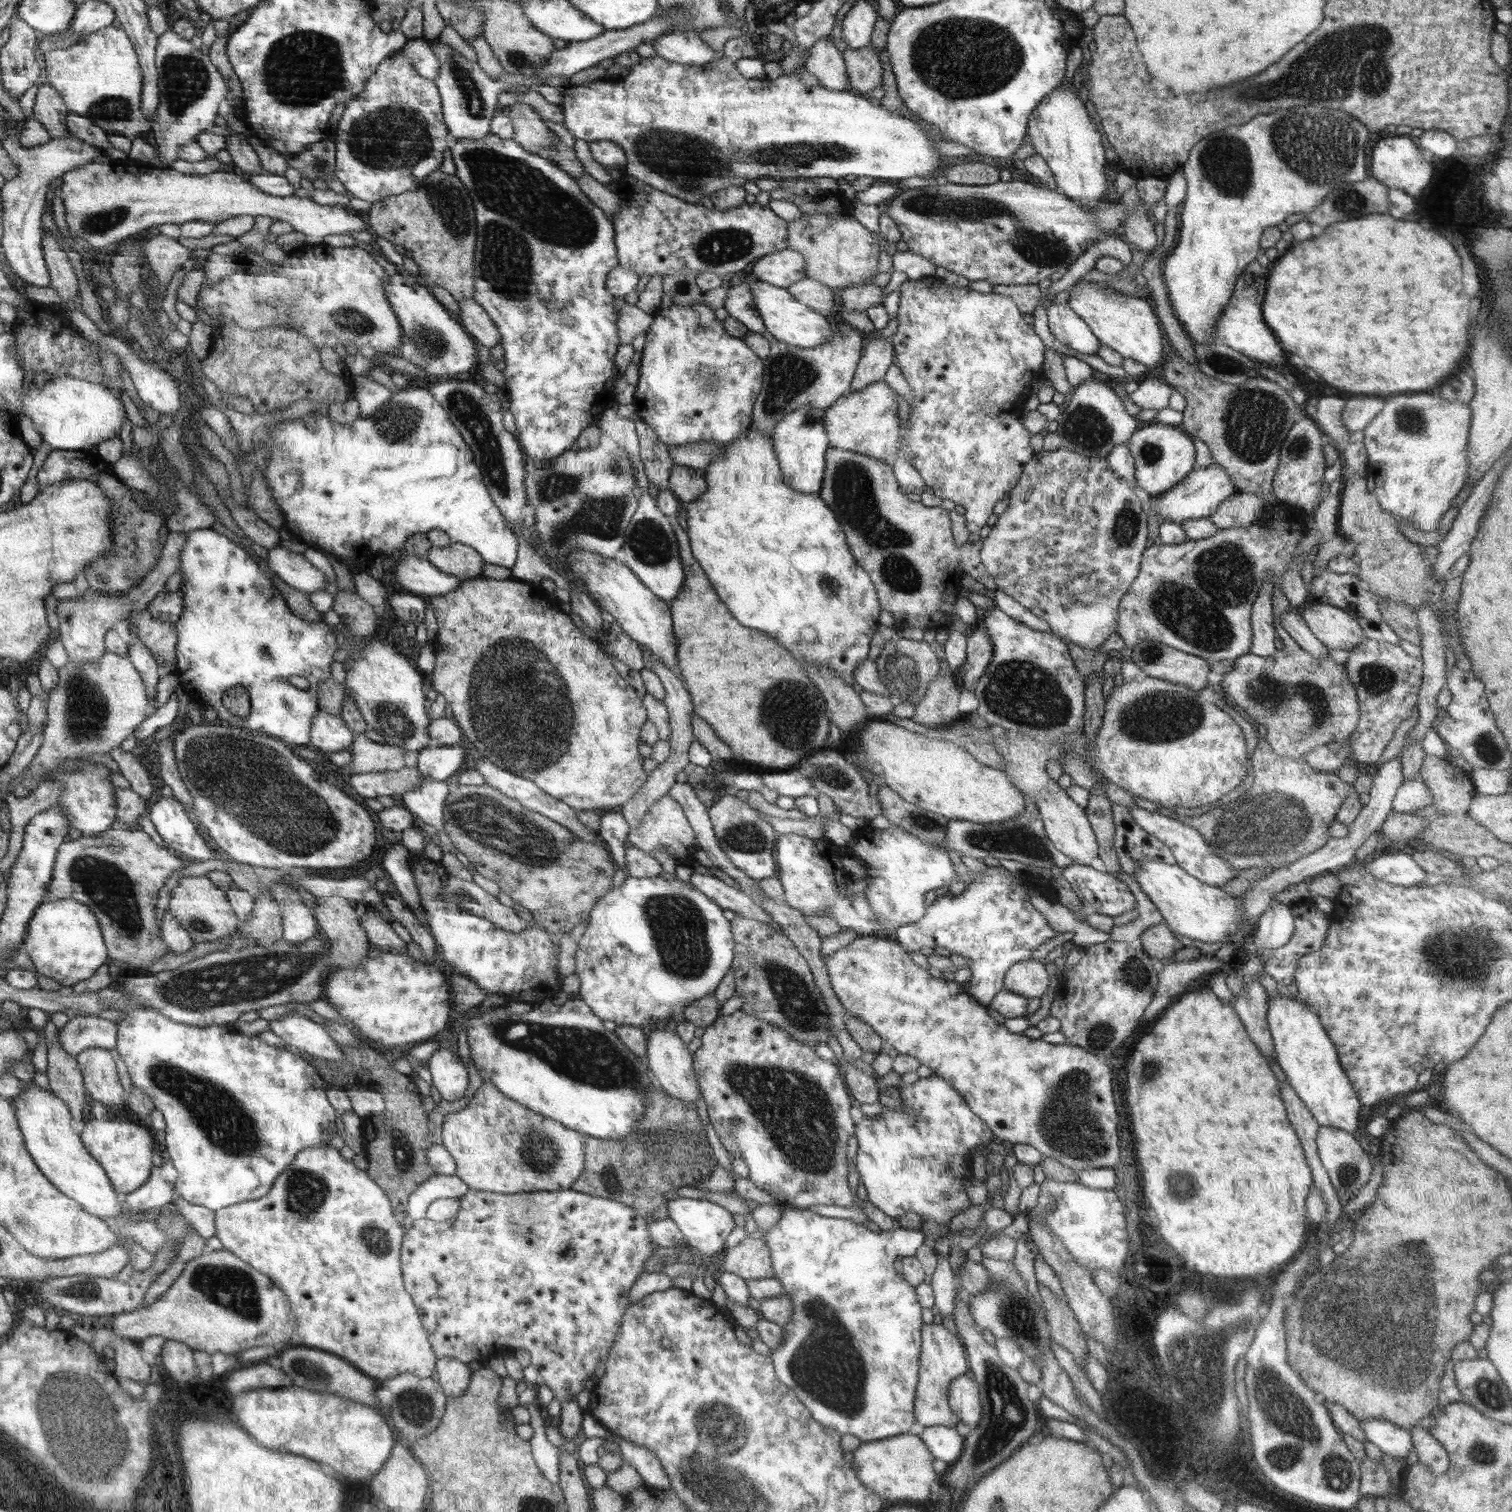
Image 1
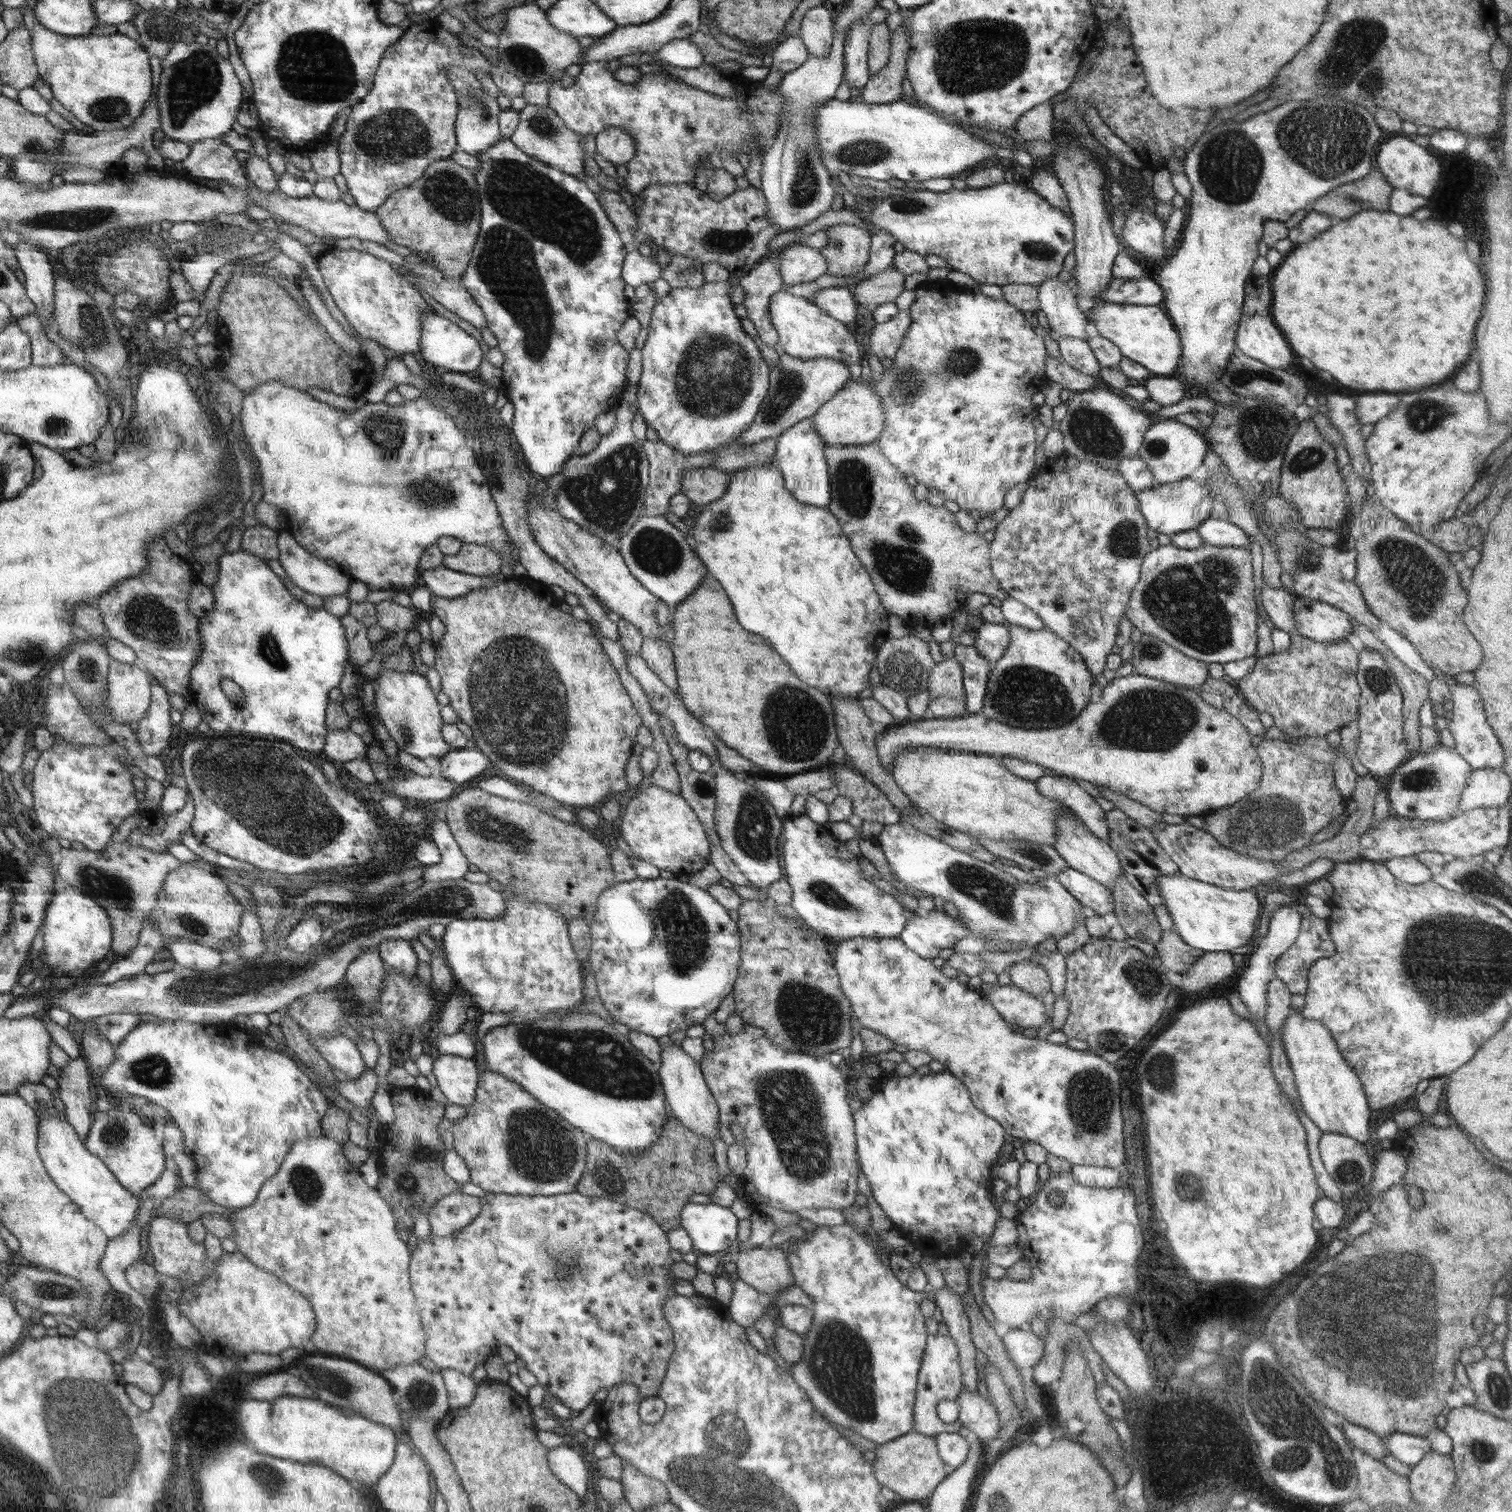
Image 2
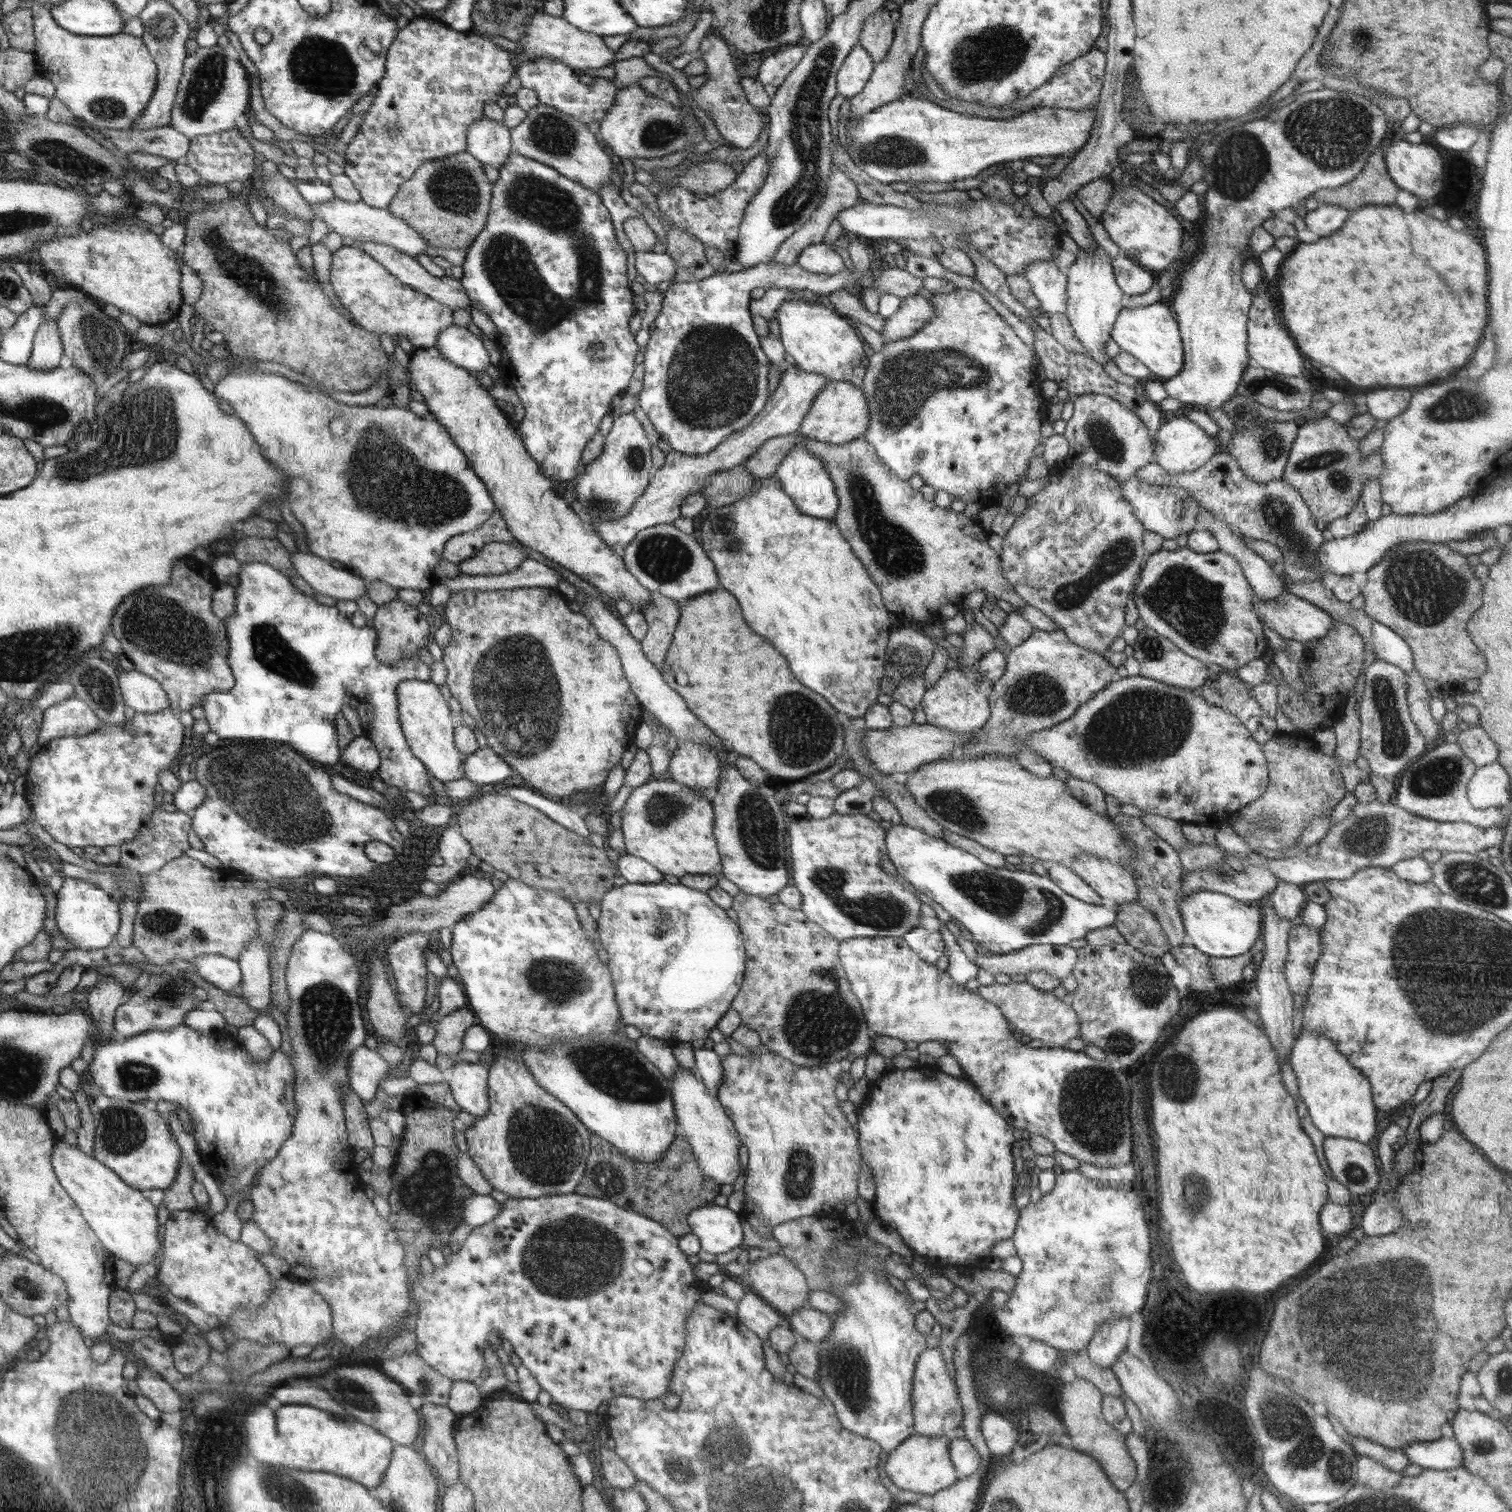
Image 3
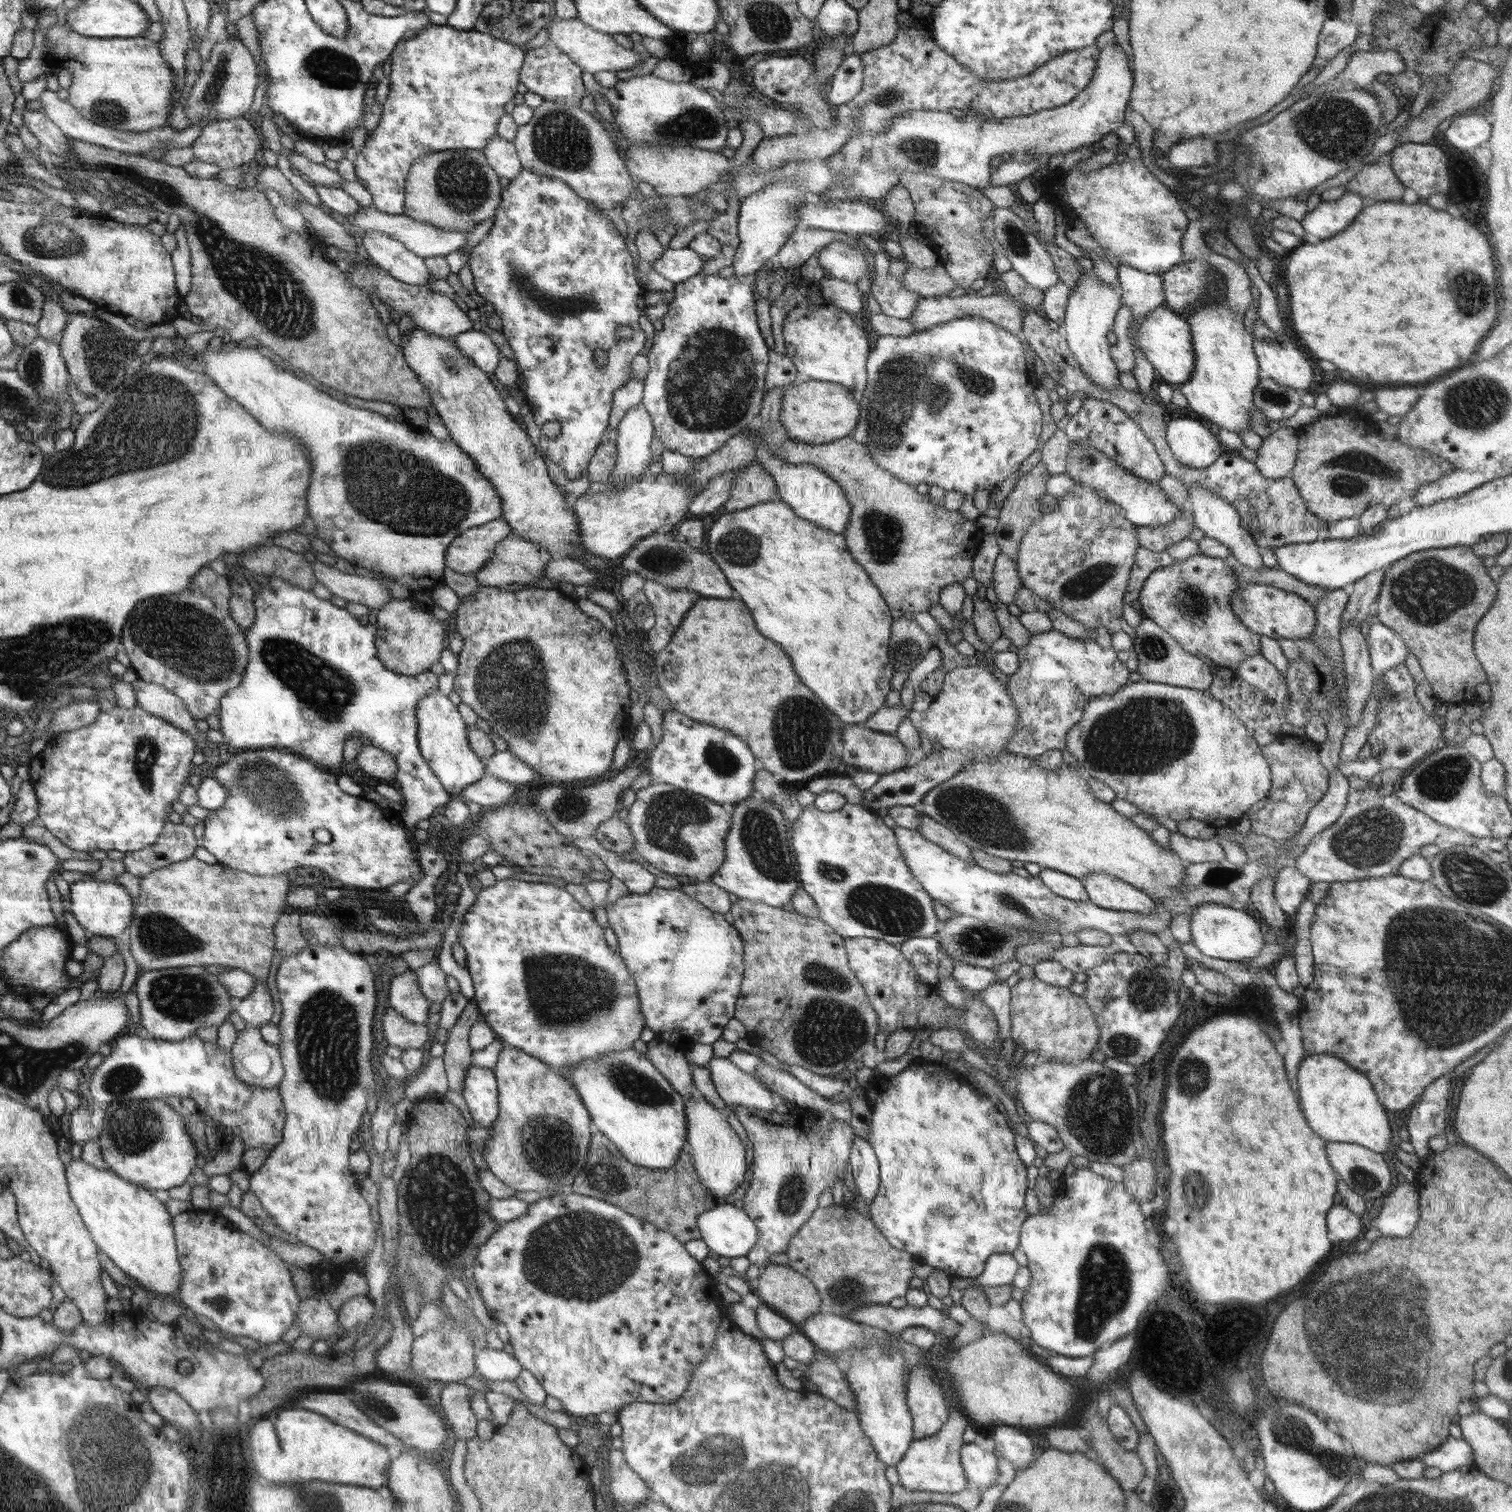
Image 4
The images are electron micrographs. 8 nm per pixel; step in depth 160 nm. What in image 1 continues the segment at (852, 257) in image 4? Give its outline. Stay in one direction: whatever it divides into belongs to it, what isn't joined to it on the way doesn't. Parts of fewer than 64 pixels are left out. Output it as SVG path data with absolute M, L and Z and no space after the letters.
M791 248L776 251L755 260L752 274L755 274L758 280L785 289L800 281L801 278L807 277L804 257Z

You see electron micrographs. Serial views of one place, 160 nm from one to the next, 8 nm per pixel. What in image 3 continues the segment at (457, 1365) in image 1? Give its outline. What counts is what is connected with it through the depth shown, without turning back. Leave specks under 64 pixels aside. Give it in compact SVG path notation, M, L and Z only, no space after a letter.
M452 1381L447 1407L454 1414L470 1414L484 1402L485 1392L479 1382Z

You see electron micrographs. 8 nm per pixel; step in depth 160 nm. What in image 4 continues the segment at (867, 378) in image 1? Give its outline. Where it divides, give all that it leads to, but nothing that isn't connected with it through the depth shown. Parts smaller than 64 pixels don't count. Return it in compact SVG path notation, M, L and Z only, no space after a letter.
M970 293L958 297L947 297L947 295L935 297L922 297L915 306L910 318L907 318L915 330L928 330L933 326L954 320L958 317L967 317L978 315L984 317L986 320L998 323L1002 328L1008 329L1008 332L1016 336L1021 336L1022 319L1028 312L1040 313L1040 306L1037 308L1030 308L1019 300L1015 300L1012 296L1007 294L994 294L987 296L977 296L975 293Z

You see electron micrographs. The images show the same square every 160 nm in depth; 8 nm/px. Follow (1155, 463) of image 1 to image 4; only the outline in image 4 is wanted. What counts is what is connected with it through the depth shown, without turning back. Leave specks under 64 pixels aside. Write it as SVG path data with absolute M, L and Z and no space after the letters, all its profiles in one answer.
M1179 417L1170 420L1165 437L1175 459L1184 466L1203 469L1223 453L1215 433L1199 419Z

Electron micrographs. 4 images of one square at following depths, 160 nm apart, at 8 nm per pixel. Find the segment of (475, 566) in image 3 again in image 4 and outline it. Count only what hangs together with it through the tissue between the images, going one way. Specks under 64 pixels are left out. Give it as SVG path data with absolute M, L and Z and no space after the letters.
M509 537L503 542L500 542L490 562L484 568L480 568L474 574L474 577L480 585L492 588L506 588L506 586L512 584L525 586L532 583L537 584L540 580L545 583L546 567L546 560L542 560L542 552L540 552L540 549L536 545L525 539Z

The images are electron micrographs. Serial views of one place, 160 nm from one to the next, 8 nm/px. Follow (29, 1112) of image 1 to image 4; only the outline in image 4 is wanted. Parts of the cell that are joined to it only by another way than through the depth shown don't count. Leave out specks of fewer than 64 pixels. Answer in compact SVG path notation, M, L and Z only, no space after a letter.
M72 1160L67 1167L72 1200L83 1215L95 1243L127 1276L166 1302L178 1296L181 1273L174 1218L149 1189L133 1185L112 1170Z

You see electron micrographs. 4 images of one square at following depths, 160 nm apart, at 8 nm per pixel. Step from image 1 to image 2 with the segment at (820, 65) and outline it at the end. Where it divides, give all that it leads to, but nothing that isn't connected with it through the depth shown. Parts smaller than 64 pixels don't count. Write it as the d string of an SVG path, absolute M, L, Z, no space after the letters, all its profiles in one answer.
M818 5L809 9L800 25L799 35L808 49L809 55L818 59L828 57L833 50L835 22L832 10Z

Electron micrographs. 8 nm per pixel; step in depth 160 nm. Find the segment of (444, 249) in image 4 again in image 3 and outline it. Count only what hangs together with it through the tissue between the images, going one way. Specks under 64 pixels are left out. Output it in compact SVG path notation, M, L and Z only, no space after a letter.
M332 198L332 202L326 204L312 204L313 218L323 220L326 223L329 232L336 232L344 238L352 238L359 242L376 242L384 246L393 246L398 248L400 252L405 252L410 256L416 256L424 253L429 246L416 229L410 224L406 224L404 220L394 216L386 209L373 208L360 202L345 202L338 198Z

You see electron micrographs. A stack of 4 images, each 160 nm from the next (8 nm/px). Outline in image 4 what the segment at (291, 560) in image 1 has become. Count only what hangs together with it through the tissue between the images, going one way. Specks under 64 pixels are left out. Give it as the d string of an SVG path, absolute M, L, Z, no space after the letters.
M312 562L312 569L316 575L316 581L323 584L331 594L336 594L347 602L364 604L374 612L380 610L384 604L392 602L393 596L389 595L385 582L376 579L363 578L356 574L346 574L337 568L328 566L324 562Z

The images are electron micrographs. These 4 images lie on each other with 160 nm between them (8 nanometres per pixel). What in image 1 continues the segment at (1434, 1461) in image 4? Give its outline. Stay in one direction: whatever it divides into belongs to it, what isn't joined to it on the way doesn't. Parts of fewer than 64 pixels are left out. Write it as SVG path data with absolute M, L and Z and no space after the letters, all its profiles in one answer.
M1368 1419L1360 1421L1365 1432L1365 1440L1372 1442L1384 1454L1404 1459L1413 1446L1410 1430L1384 1419Z

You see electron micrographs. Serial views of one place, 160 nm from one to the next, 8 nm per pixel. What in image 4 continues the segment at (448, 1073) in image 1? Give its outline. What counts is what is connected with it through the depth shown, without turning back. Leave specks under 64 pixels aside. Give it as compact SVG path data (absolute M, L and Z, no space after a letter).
M472 1065L462 1090L473 1120L489 1128L499 1118L499 1084L494 1073L490 1068Z

